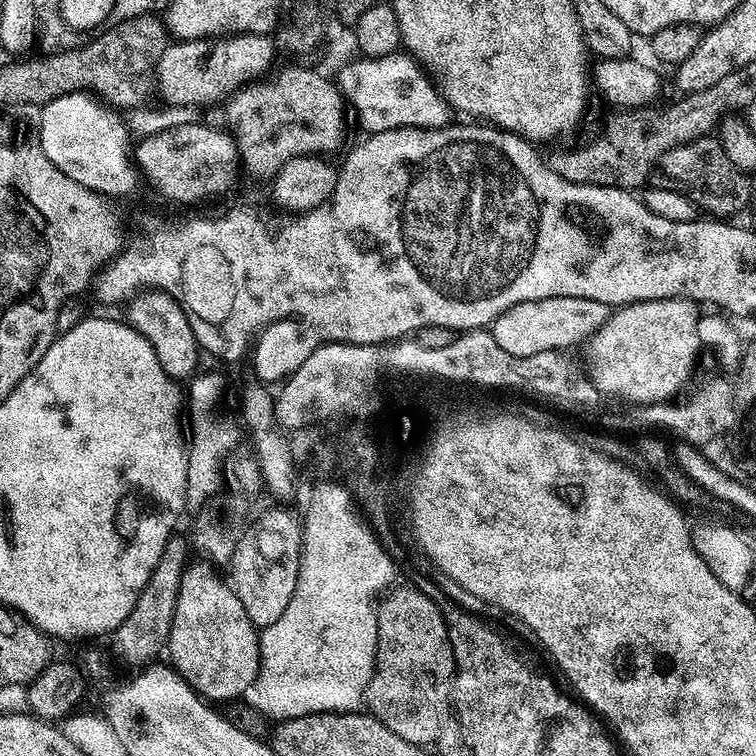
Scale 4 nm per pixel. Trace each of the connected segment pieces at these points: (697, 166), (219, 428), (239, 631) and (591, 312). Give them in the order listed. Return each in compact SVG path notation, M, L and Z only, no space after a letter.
M709 134L694 142L686 142L674 146L674 150L666 150L658 165L659 183L665 188L686 194L696 203L697 209L706 211L716 218L732 218L752 200L752 184L748 181L749 173L739 168L726 158L726 150L722 150L719 139Z
M201 371L194 376L186 388L186 420L192 423L192 432L187 437L188 465L186 466L186 498L185 505L189 509L197 510L203 507L214 495L212 483L217 483L222 472L222 465L230 449L233 447L232 432L224 424L219 424L212 417L216 408L216 396L224 390L224 376L220 372Z
M193 565L184 573L182 586L178 590L178 606L174 610L174 626L170 630L166 656L169 656L167 659L176 673L205 701L236 702L243 697L244 691L252 685L260 672L260 632L246 614L231 583L224 578L219 580L208 570L209 567L202 566Z
M546 298L534 302L522 302L516 304L510 310L506 310L491 325L490 332L496 337L500 346L507 354L516 356L538 354L539 351L570 350L575 344L583 345L591 341L592 337L605 323L610 315L609 305L602 302L594 302L590 298Z

